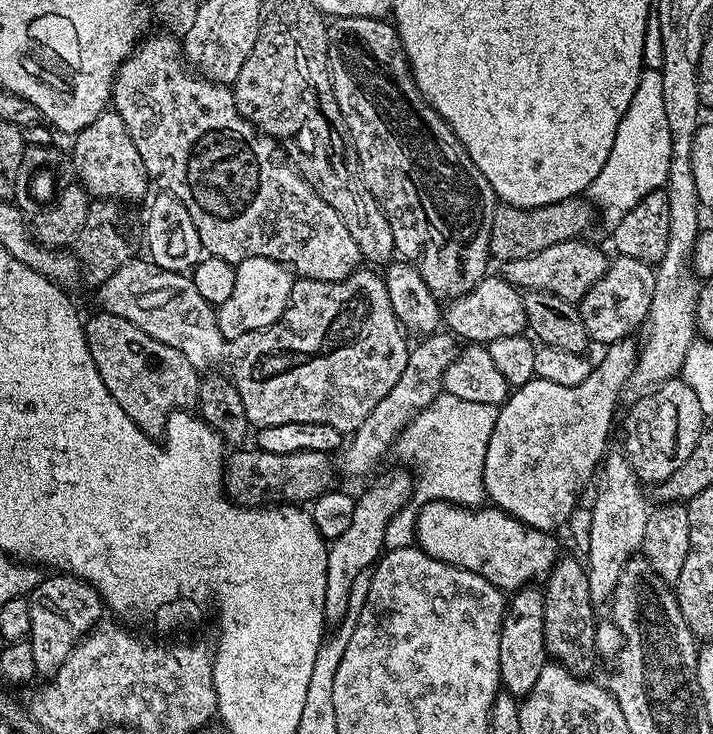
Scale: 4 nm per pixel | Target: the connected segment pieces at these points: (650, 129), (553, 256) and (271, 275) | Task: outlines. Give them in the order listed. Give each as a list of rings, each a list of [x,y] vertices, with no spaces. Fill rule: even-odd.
[[[660,70],[648,71],[641,71],[634,98],[630,98],[630,106],[620,116],[609,154],[590,189],[593,202],[615,214],[629,212],[651,192],[663,189],[673,162],[670,125],[663,102],[663,74]]]
[[[571,238],[561,244],[550,246],[533,256],[503,261],[503,279],[517,290],[553,292],[564,300],[579,302],[588,294],[593,283],[604,275],[609,266],[609,259],[604,258],[592,244],[582,244],[581,239]]]
[[[255,256],[246,258],[241,264],[235,265],[236,278],[234,290],[230,298],[218,305],[216,321],[225,341],[230,342],[247,332],[269,328],[286,310],[288,299],[292,297],[294,276],[285,265],[277,260]]]

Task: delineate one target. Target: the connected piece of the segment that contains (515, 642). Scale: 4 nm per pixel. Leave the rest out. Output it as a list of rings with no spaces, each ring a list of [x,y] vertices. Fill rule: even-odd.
[[[525,586],[513,591],[510,607],[504,617],[504,635],[500,637],[500,678],[506,691],[517,698],[537,691],[540,675],[549,663],[548,647],[544,641],[544,599],[545,593],[536,586]]]

